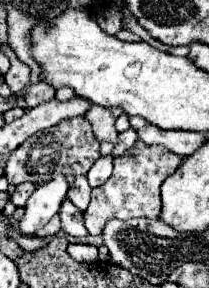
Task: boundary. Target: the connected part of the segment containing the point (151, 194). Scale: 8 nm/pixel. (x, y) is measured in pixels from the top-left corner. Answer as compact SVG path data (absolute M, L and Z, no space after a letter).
M135 142L133 148L129 148L123 156L117 156L117 158L115 158L115 168L113 168L111 178L109 178L103 186L93 188L89 208L85 210L85 228L89 230L89 234L101 236L103 226L105 226L109 220L113 220L113 218L119 218L119 220L131 220L131 218L159 218L159 214L161 214L159 188L161 188L163 180L169 178L169 176L177 170L179 164L181 164L181 156L177 156L177 154L173 154L173 152L167 152L167 150L161 148L161 146L147 146L147 144L143 144L143 142Z

